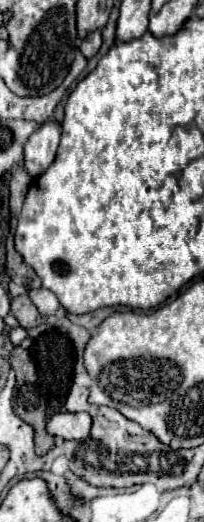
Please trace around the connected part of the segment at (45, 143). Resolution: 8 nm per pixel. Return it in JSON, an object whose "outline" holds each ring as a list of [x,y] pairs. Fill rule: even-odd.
{"outline":[[[46,121],[38,131],[34,131],[24,145],[24,167],[32,177],[42,175],[56,157],[60,143],[60,125],[56,121]]]}

